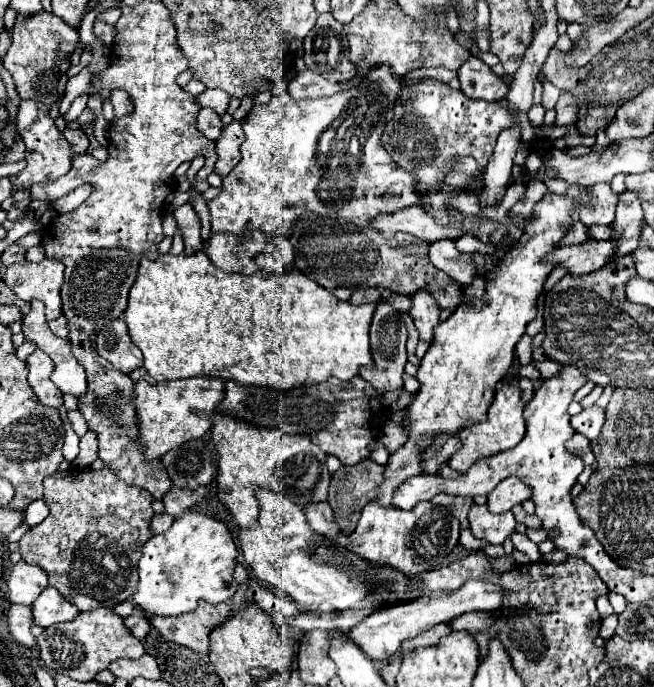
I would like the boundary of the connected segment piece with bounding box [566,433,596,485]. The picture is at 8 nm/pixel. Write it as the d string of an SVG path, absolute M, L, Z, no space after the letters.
M574 433L574 437L566 441L566 447L568 447L570 453L578 453L578 457L584 461L584 471L580 473L578 483L586 485L586 483L588 483L588 477L590 477L590 475L594 473L594 469L596 469L596 459L594 459L594 453L590 451L590 441L588 441L584 435Z

